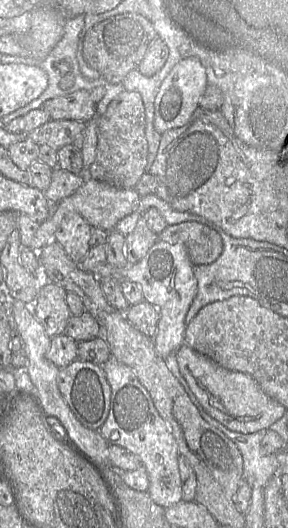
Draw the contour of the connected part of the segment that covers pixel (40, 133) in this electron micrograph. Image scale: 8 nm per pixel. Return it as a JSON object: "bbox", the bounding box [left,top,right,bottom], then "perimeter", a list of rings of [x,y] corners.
{"bbox":[28,120,85,150],"perimeter":[[[51,120],[28,133],[28,138],[38,146],[48,145],[54,150],[72,144],[75,136],[84,130],[85,124],[76,120]]]}

